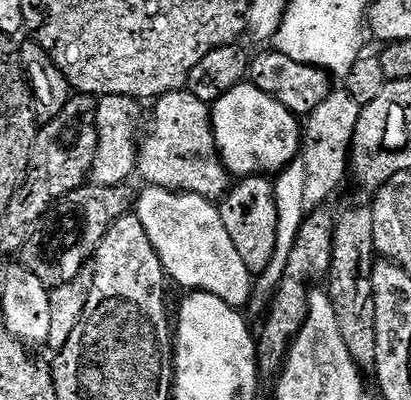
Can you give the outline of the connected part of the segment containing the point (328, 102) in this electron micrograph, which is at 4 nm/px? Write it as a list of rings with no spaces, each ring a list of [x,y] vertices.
[[[348,90],[332,92],[328,98],[308,116],[305,125],[305,145],[303,162],[307,169],[307,186],[304,193],[306,208],[321,207],[342,185],[351,167],[354,134],[361,117],[362,104],[355,101]]]

